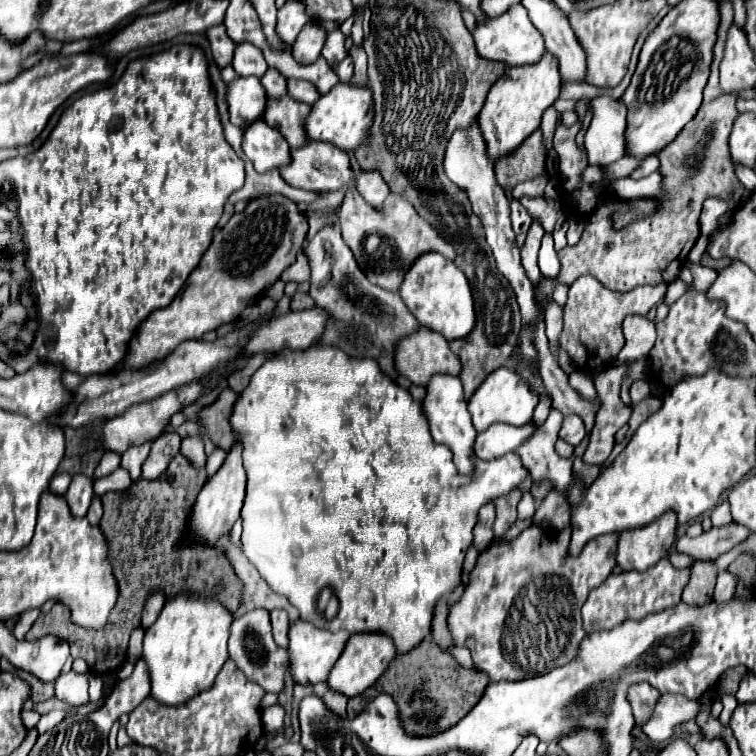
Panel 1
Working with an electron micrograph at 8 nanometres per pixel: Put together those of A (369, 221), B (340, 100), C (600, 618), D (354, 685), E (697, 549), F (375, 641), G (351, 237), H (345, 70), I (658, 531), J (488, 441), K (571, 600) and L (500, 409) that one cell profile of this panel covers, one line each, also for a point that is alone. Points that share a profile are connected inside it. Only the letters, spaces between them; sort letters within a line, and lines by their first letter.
A G
B
C
D F
E
H
I
J
K
L

